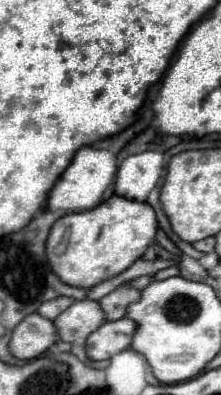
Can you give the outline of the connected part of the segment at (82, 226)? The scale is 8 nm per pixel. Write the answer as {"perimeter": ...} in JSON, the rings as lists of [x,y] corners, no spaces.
{"perimeter":[[[114,194],[92,210],[62,216],[50,230],[46,242],[46,256],[50,260],[50,268],[58,272],[60,280],[70,286],[92,288],[102,280],[118,276],[138,258],[142,258],[150,242],[156,238],[156,230],[158,218],[148,202],[128,200]]]}

